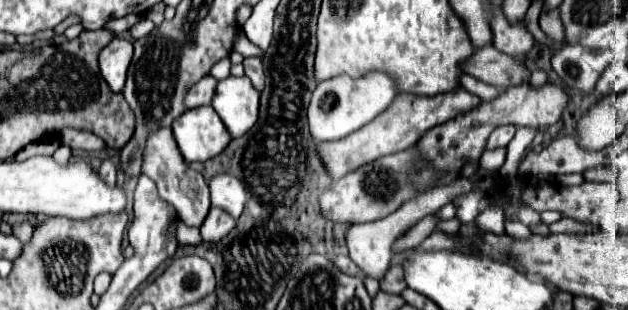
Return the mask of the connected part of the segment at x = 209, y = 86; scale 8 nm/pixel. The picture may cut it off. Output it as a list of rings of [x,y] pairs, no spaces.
[[[211,75],[203,77],[203,81],[195,83],[195,85],[187,91],[185,107],[187,107],[187,109],[195,109],[195,107],[209,105],[209,103],[211,103],[211,97],[213,97],[213,93],[215,93],[215,85],[217,85],[217,81],[215,81]]]

